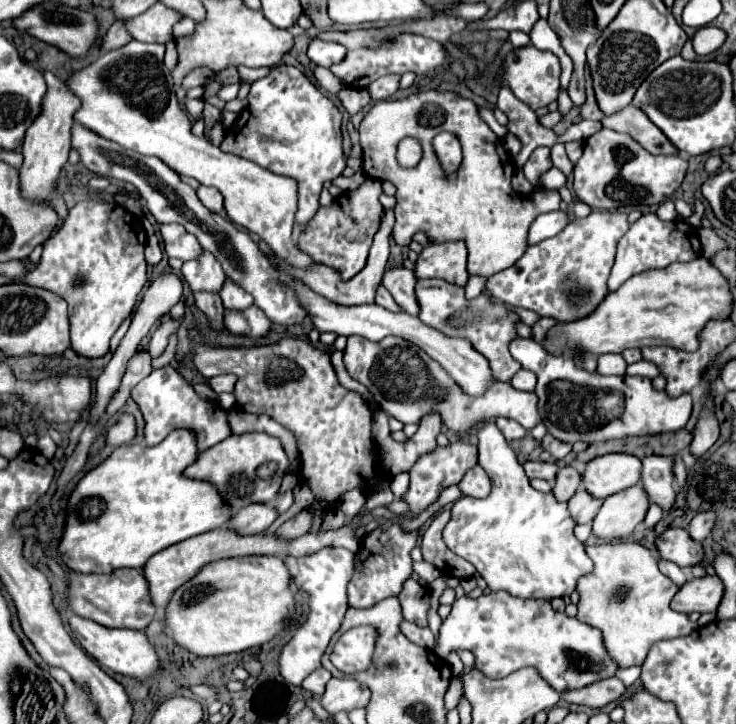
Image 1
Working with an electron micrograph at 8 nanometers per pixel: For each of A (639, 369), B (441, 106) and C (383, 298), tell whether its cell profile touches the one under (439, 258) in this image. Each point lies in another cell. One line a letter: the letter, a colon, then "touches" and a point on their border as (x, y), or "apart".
A: apart
B: touches (455, 242)
C: apart

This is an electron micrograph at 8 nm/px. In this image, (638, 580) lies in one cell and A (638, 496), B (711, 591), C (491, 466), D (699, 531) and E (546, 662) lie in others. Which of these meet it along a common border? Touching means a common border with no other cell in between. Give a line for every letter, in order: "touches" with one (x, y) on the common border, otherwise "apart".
A: touches (614, 539)
B: touches (672, 607)
C: touches (586, 573)
D: apart
E: touches (602, 640)

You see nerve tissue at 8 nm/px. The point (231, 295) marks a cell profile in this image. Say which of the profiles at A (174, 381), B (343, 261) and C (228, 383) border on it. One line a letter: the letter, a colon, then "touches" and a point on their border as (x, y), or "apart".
A: apart
B: apart
C: apart

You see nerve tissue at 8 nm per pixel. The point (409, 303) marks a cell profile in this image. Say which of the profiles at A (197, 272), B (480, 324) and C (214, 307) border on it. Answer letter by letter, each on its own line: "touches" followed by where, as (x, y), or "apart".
A: apart
B: touches (416, 299)
C: apart

